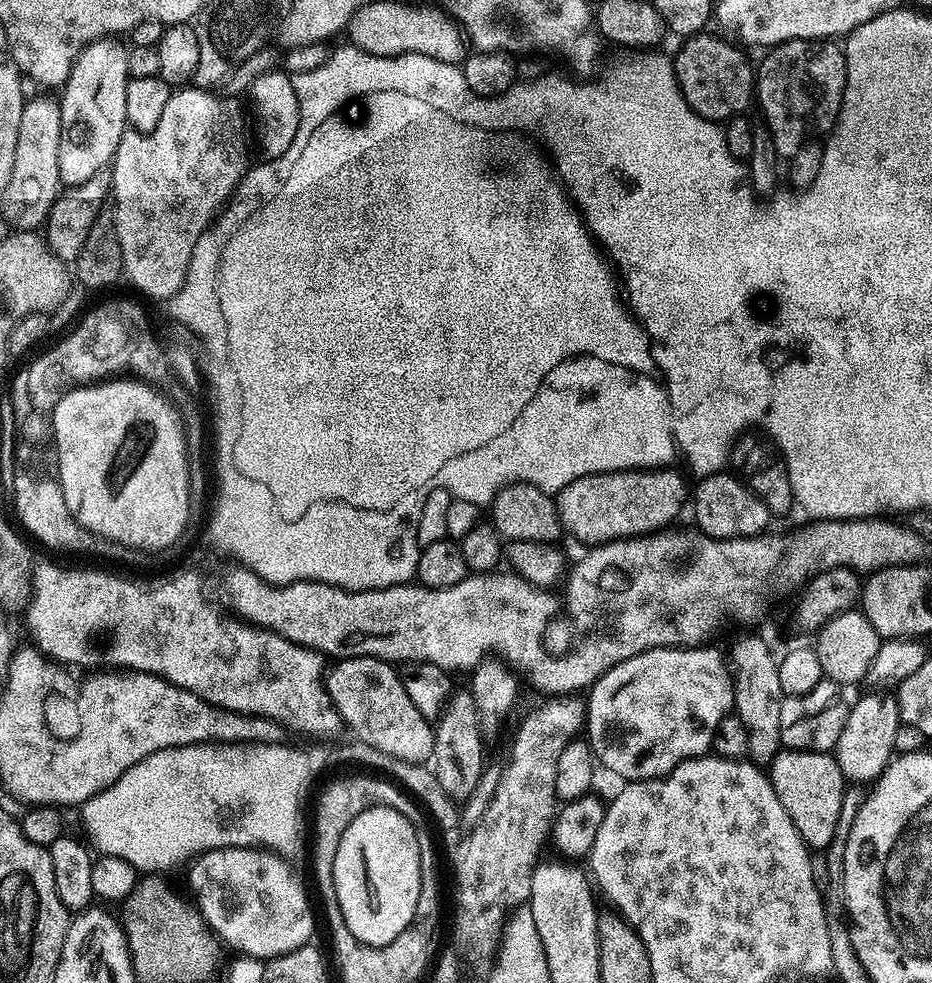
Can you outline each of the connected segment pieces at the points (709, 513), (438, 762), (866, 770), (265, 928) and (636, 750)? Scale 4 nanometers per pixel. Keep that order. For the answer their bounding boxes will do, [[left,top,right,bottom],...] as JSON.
[[690,470,770,540],[430,691,486,802],[834,695,901,785],[188,847,313,962],[586,646,736,782]]

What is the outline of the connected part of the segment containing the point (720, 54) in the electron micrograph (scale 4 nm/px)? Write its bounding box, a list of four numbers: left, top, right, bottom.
[672,36,754,122]

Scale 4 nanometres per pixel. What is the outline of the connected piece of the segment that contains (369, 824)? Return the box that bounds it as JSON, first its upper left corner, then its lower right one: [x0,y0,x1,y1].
[334,805,420,947]

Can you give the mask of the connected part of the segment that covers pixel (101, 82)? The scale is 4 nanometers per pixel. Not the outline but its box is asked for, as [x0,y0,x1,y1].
[58,38,130,185]

